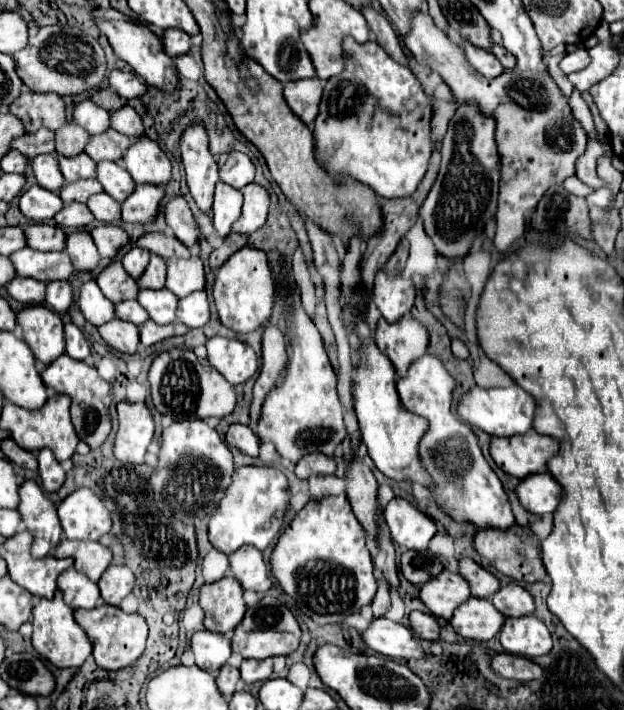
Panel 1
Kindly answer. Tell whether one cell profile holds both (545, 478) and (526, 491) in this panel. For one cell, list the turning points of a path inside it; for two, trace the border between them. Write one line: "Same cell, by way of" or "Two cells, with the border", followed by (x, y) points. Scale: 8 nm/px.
Same cell, by way of (524, 490)

